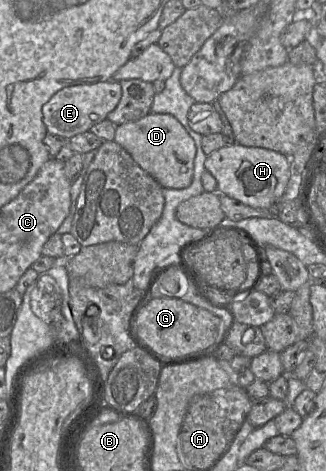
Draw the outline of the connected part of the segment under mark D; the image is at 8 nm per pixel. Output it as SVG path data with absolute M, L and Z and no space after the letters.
M150 113L139 120L117 125L113 140L162 188L182 189L192 183L196 145L174 116Z

